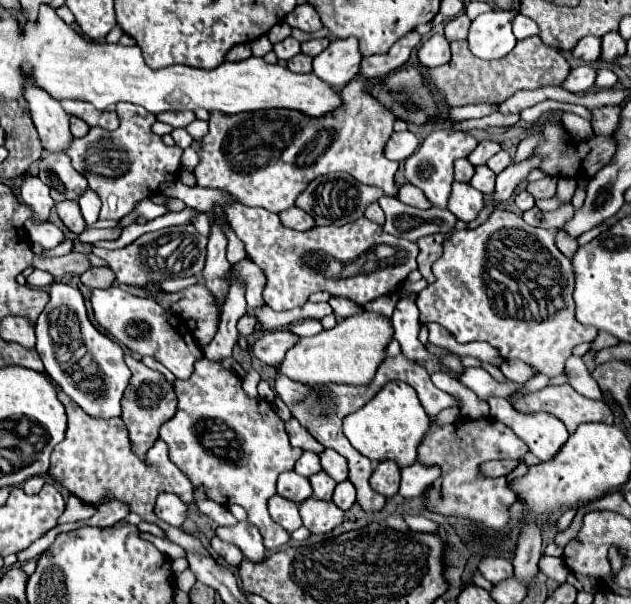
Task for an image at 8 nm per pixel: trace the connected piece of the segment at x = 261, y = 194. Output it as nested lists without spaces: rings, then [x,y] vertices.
[[[410,31],[402,39],[398,39],[390,51],[382,55],[370,55],[362,59],[362,67],[356,79],[352,79],[342,89],[344,107],[336,111],[336,115],[326,115],[324,119],[308,119],[306,115],[300,115],[296,111],[288,109],[270,109],[270,111],[254,111],[254,113],[240,113],[240,115],[224,115],[220,111],[214,111],[208,119],[210,131],[204,137],[204,147],[200,149],[200,165],[194,169],[198,177],[198,185],[202,187],[216,187],[226,189],[230,195],[236,195],[240,203],[248,207],[264,207],[268,211],[280,213],[294,205],[296,197],[308,187],[308,183],[320,175],[328,175],[334,171],[346,171],[356,181],[364,185],[376,185],[384,191],[388,197],[398,195],[398,187],[394,185],[394,173],[398,169],[396,161],[384,159],[384,145],[394,133],[394,117],[390,111],[380,109],[376,99],[370,99],[368,93],[364,93],[366,83],[384,77],[388,71],[398,69],[404,65],[412,53],[412,49],[422,41],[422,37],[416,31]]]

